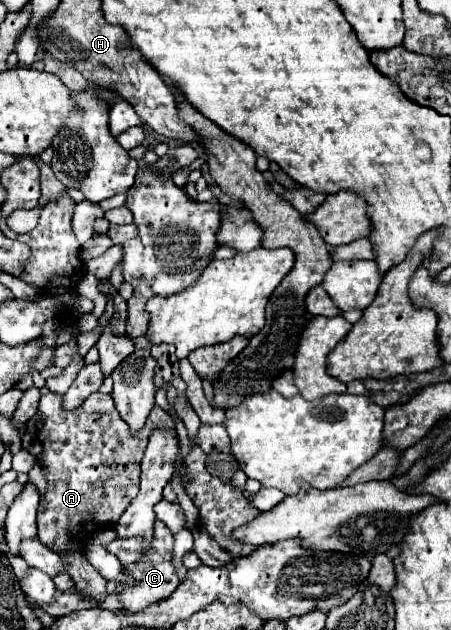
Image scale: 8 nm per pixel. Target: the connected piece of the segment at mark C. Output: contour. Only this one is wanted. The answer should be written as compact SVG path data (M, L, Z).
M156 519L154 523L154 535L152 535L152 543L148 547L144 547L144 555L140 555L140 539L120 539L116 535L116 539L112 543L108 543L104 547L108 553L116 555L120 565L124 567L124 571L130 575L130 579L134 581L134 585L126 585L116 591L116 593L108 593L108 599L104 599L104 609L126 609L126 611L140 611L152 603L158 603L162 599L166 599L168 595L172 595L172 591L180 585L180 579L176 575L176 567L172 563L172 549L174 549L174 537L168 531L168 527L164 527L164 523L160 523Z

